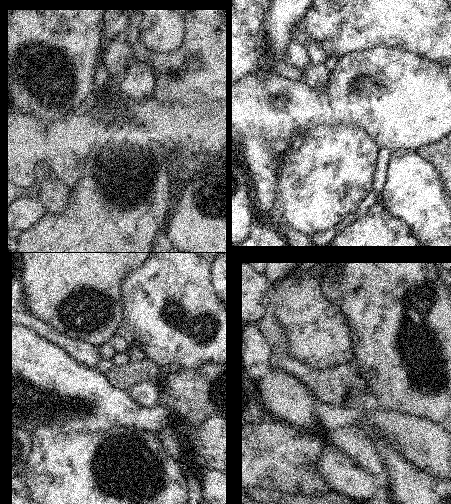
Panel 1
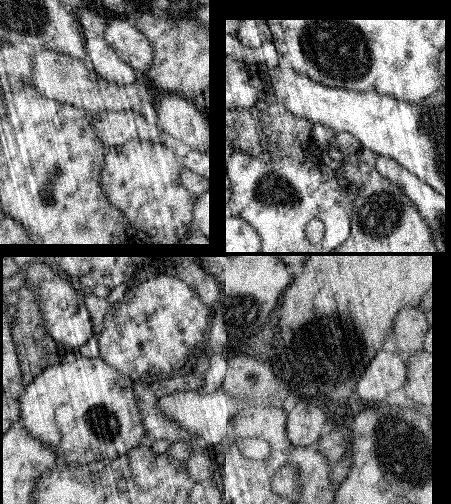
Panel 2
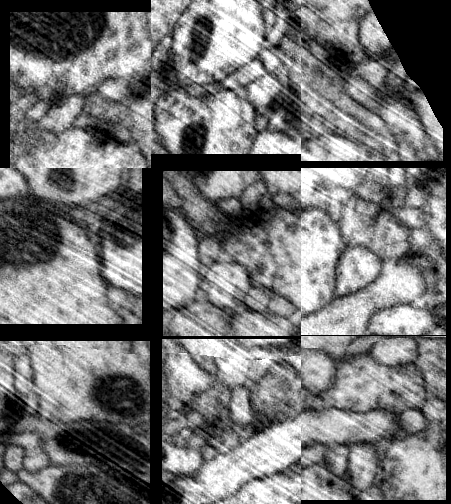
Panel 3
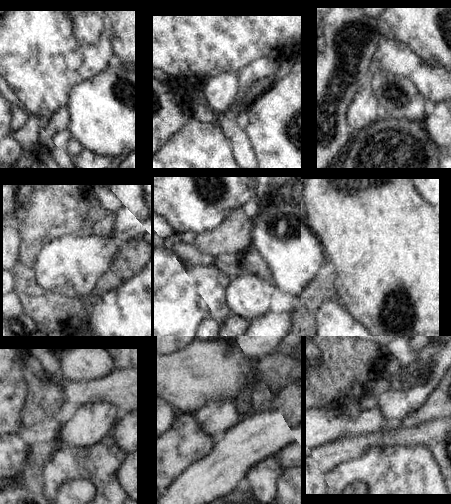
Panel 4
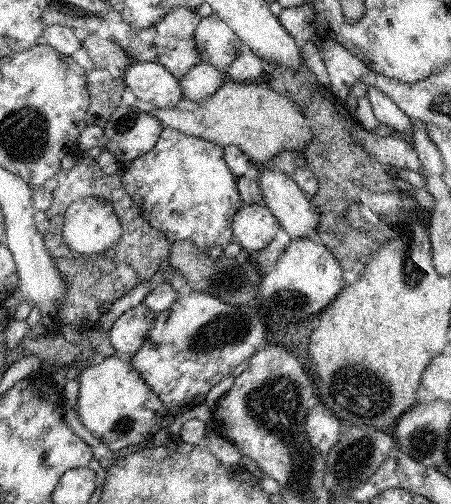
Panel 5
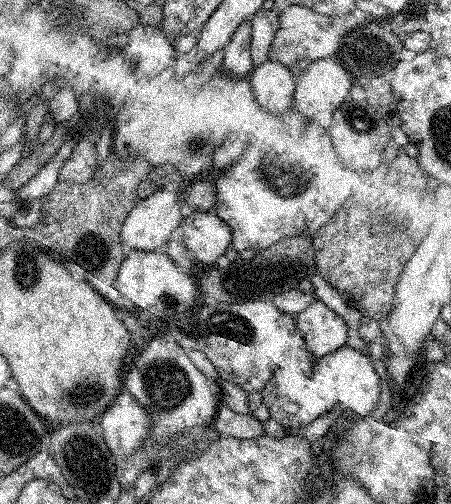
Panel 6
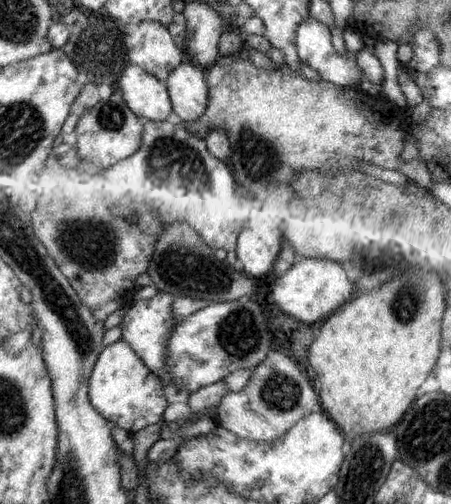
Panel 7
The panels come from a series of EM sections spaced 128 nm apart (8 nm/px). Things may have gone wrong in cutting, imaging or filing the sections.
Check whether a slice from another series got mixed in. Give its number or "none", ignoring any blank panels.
none

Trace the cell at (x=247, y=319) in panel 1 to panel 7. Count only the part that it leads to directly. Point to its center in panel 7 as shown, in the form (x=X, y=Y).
(x=259, y=244)

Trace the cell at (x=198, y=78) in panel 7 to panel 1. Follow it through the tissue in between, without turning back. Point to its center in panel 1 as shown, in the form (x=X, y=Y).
(x=342, y=475)

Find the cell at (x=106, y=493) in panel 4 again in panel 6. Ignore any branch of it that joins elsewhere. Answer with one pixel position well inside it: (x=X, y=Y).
(x=303, y=35)

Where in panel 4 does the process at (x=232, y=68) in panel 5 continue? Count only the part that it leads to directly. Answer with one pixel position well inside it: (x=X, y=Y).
(x=215, y=417)

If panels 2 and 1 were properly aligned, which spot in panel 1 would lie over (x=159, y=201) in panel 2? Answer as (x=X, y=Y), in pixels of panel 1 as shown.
(x=296, y=307)

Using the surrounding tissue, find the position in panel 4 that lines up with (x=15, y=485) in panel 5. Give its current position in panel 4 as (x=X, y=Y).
(x=28, y=28)

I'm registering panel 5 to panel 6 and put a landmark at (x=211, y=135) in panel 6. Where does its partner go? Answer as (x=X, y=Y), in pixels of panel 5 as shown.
(x=251, y=134)

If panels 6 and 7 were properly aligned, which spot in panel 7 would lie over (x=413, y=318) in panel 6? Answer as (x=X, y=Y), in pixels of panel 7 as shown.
(x=53, y=316)

